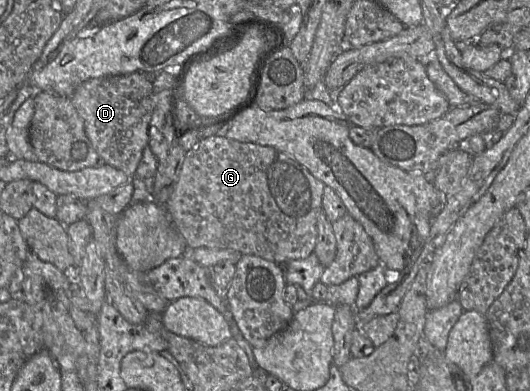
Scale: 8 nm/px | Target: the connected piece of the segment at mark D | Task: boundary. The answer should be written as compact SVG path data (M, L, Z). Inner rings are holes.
M133 72L91 78L79 85L71 97L95 150L106 164L131 178L135 177L143 150L149 145L149 126L155 107L154 85L147 74L154 73Z

